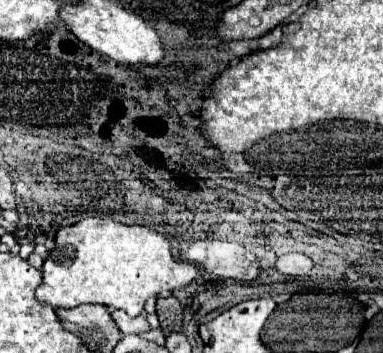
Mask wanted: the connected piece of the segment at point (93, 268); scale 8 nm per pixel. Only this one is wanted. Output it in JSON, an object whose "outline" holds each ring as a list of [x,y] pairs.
{"outline":[[[104,215],[86,217],[56,233],[56,247],[44,261],[42,285],[36,289],[36,297],[54,309],[100,303],[138,317],[148,297],[156,297],[164,289],[182,289],[196,273],[196,265],[174,259],[170,241],[162,233],[142,225],[124,225]]]}

